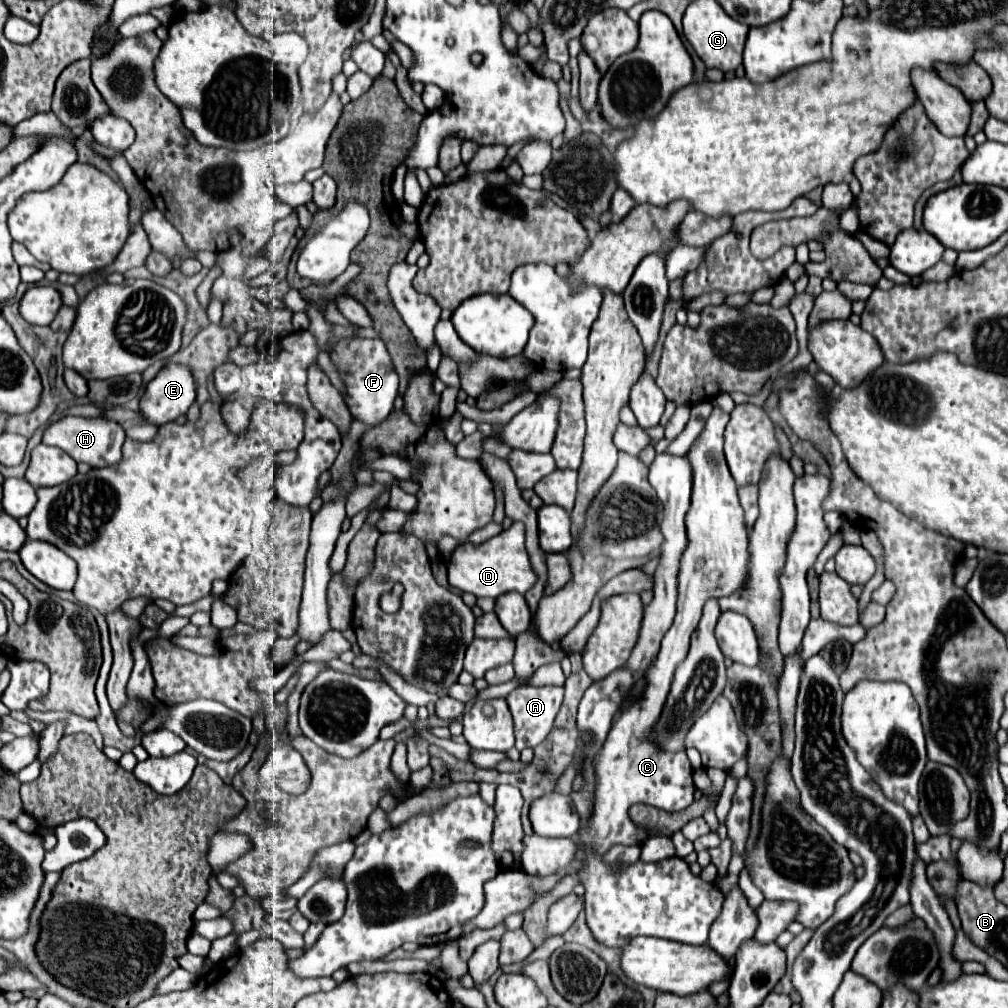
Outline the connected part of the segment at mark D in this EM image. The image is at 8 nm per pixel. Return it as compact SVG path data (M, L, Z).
M520 521L512 523L510 529L504 529L500 535L488 539L486 543L458 547L448 561L450 585L476 597L496 599L510 591L518 591L524 595L528 589L534 587L536 579L538 575L532 569L530 555L526 551L526 527Z

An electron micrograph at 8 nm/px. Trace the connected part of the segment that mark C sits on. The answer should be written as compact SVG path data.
M714 407L704 431L696 437L686 455L692 465L694 483L692 507L686 515L690 543L680 561L678 575L678 611L672 627L662 639L658 657L646 673L646 685L640 697L628 703L628 707L624 707L614 717L608 739L602 751L596 755L596 805L590 821L580 827L580 847L582 843L592 843L600 853L606 853L616 843L642 843L648 835L628 817L628 809L634 803L656 805L664 811L680 811L694 801L696 787L692 781L692 765L686 757L686 751L664 751L654 741L650 741L650 735L664 711L664 703L672 687L672 675L688 653L690 635L700 621L706 599L730 595L746 581L748 529L744 525L744 511L738 503L736 483L728 471L722 451L724 427L728 419L730 417L720 407Z

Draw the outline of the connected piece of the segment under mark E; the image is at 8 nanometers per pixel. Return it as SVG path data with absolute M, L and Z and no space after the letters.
M168 363L146 385L140 399L140 411L144 419L156 427L186 415L196 401L196 377L188 365Z

